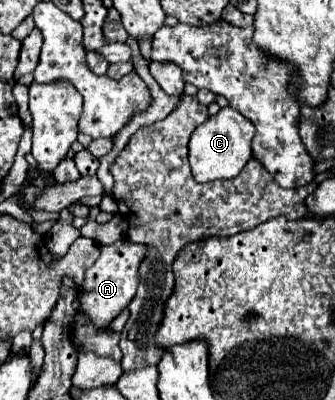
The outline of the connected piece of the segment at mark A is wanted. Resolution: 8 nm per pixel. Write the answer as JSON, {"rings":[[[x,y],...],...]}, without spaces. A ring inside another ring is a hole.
{"rings":[[[122,239],[114,245],[100,247],[98,261],[90,269],[86,269],[82,293],[76,297],[76,303],[78,303],[76,311],[86,313],[86,317],[90,317],[94,325],[98,325],[98,329],[108,327],[120,315],[120,311],[124,311],[134,299],[134,293],[138,287],[138,265],[144,253],[146,253],[144,245],[130,243],[128,239]]]}

